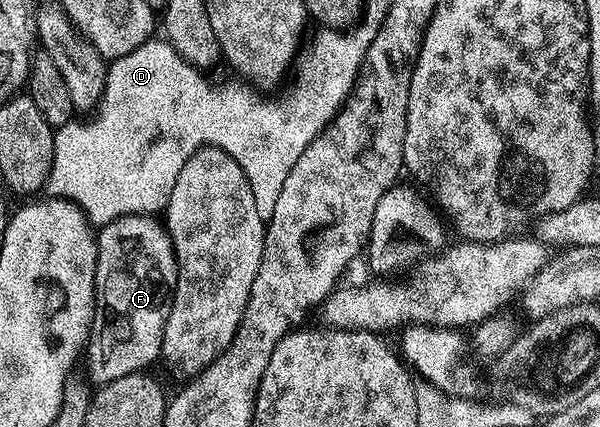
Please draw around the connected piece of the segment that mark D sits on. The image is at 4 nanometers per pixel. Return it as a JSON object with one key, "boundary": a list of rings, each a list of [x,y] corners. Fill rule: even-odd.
{"boundary":[[[375,26],[356,28],[349,31],[319,28],[319,33],[301,46],[292,73],[294,82],[279,97],[265,97],[265,92],[242,79],[209,81],[203,70],[184,60],[166,39],[145,41],[136,47],[136,51],[128,51],[128,55],[109,62],[104,95],[98,102],[98,108],[87,116],[90,117],[87,121],[75,119],[57,126],[52,171],[44,186],[45,192],[50,192],[47,194],[51,198],[61,199],[81,209],[94,227],[128,215],[158,215],[170,201],[172,187],[176,187],[180,171],[184,171],[193,157],[209,147],[227,153],[242,168],[252,187],[252,199],[256,199],[256,211],[260,211],[264,219],[269,219],[276,207],[276,198],[284,187],[284,179],[288,179],[288,173],[296,167],[300,155],[304,155],[326,132],[354,92],[366,49],[376,32]]]}

